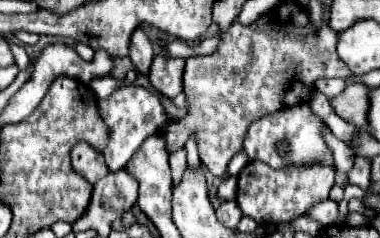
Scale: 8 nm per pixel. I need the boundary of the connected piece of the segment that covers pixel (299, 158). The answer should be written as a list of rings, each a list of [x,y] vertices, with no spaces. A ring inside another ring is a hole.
[[[301,104],[301,106],[291,106],[291,108],[285,108],[285,110],[279,110],[279,112],[273,112],[273,114],[267,114],[265,118],[259,118],[255,120],[247,134],[245,134],[245,152],[249,156],[249,160],[259,160],[259,162],[265,162],[269,164],[271,168],[279,170],[279,168],[285,168],[285,166],[313,166],[313,164],[321,164],[321,166],[335,166],[335,160],[333,160],[333,150],[325,144],[323,140],[323,134],[321,130],[325,128],[325,122],[315,116],[307,104]],[[285,138],[289,142],[289,154],[287,156],[279,156],[277,148],[275,148],[275,142]]]

